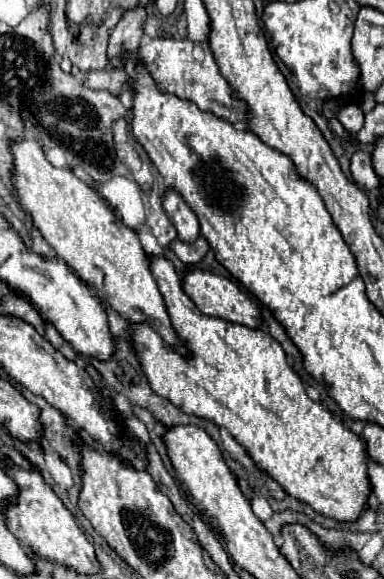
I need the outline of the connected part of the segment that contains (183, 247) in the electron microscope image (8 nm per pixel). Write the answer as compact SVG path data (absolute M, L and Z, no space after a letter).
M199 237L199 239L193 241L193 243L185 243L185 241L181 241L181 239L175 239L175 241L171 243L171 247L173 247L175 255L177 255L185 265L189 265L189 267L195 267L195 265L201 261L201 257L209 251L209 247L207 247L207 243L205 243L203 237Z

